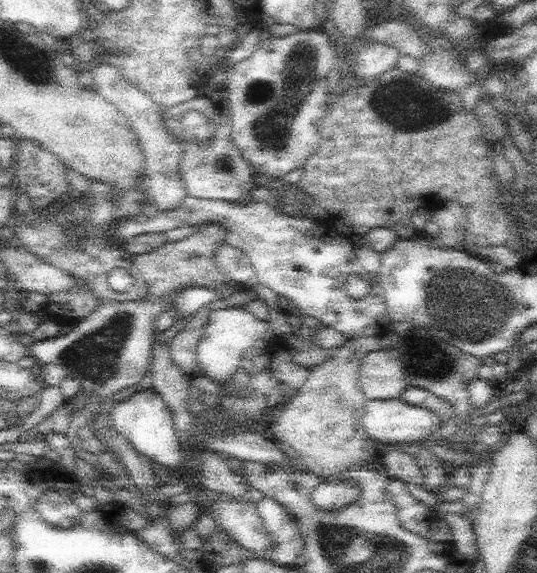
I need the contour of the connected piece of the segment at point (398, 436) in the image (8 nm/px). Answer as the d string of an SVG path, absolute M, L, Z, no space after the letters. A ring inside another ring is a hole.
M400 398L390 400L368 400L363 413L363 428L372 440L382 448L390 445L403 445L405 442L418 443L432 433L436 433L441 426L441 419L428 408L408 405Z

